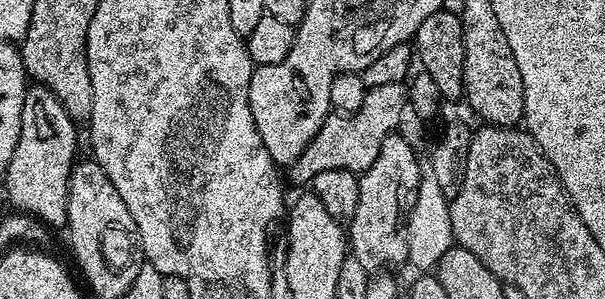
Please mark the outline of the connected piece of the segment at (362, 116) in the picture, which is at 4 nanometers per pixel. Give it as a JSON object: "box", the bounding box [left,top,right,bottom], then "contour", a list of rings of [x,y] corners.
{"box":[289,83,408,185],"contour":[[[405,83],[392,86],[376,86],[366,89],[366,97],[360,110],[349,114],[331,114],[320,126],[316,138],[304,146],[304,154],[289,165],[290,180],[294,184],[309,185],[316,174],[324,170],[348,170],[361,174],[376,162],[376,154],[380,154],[380,146],[384,146],[384,138],[395,135],[399,131],[398,123],[402,120],[402,111],[408,108],[408,88]]]}

